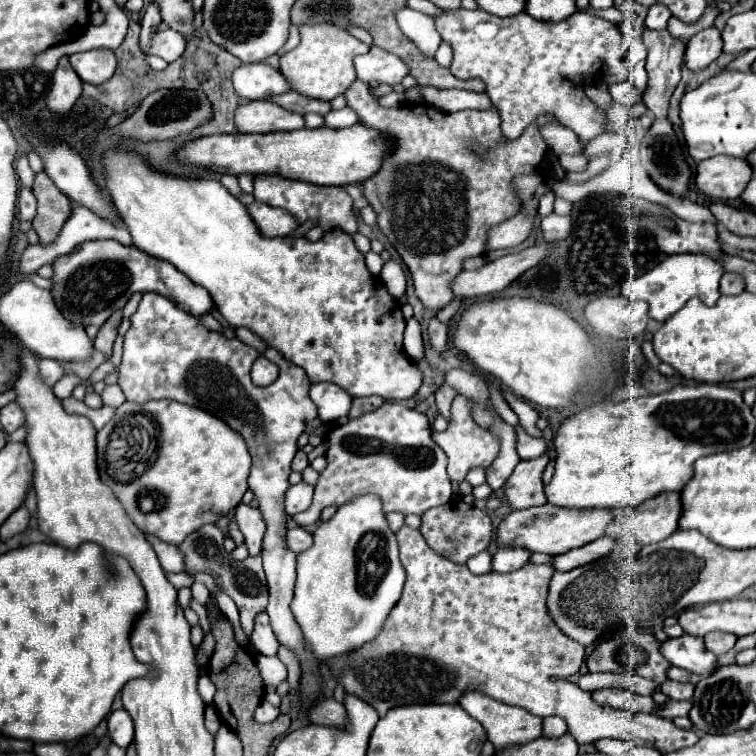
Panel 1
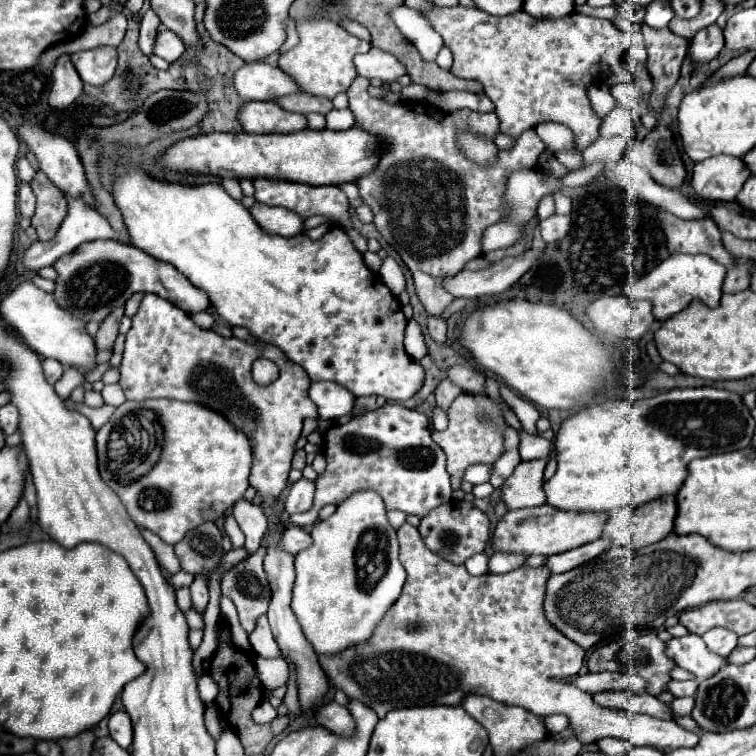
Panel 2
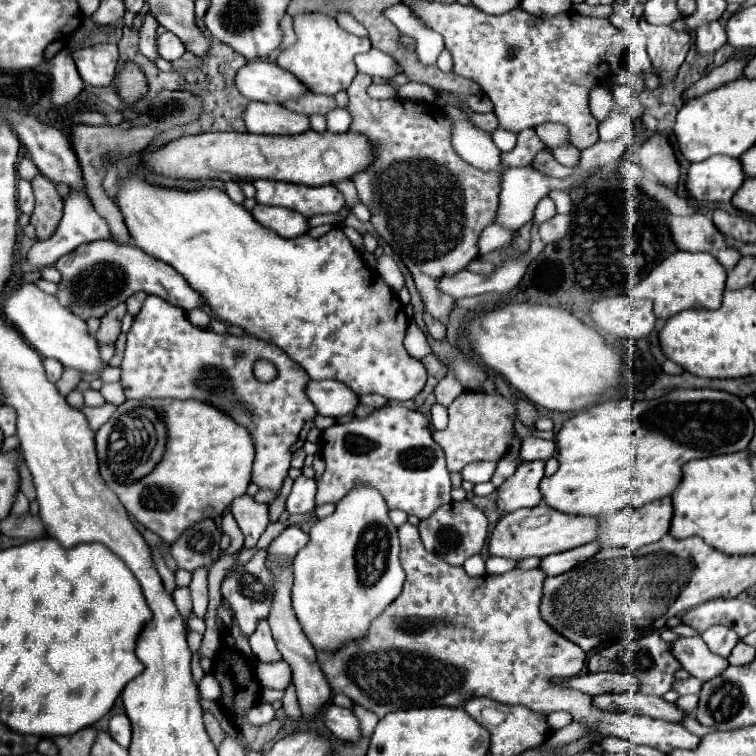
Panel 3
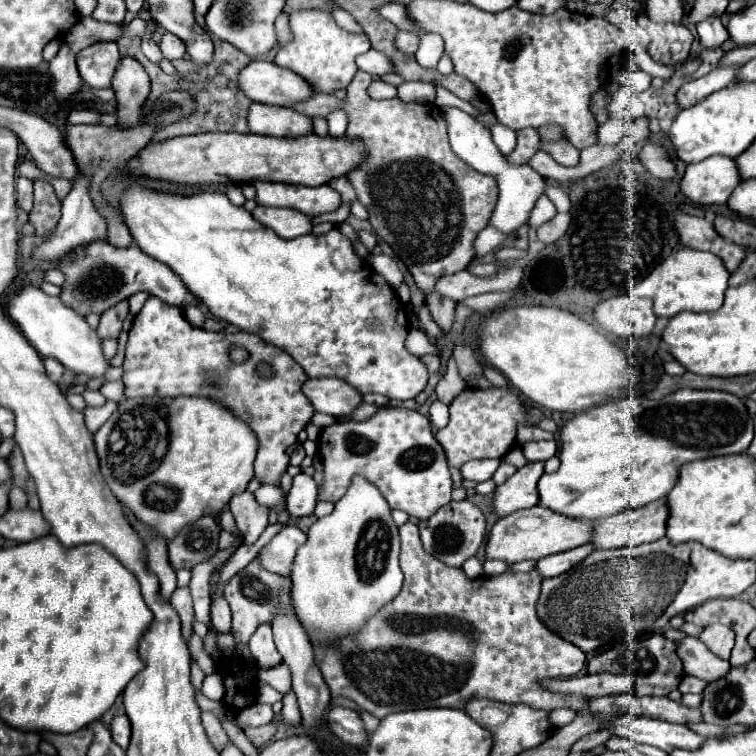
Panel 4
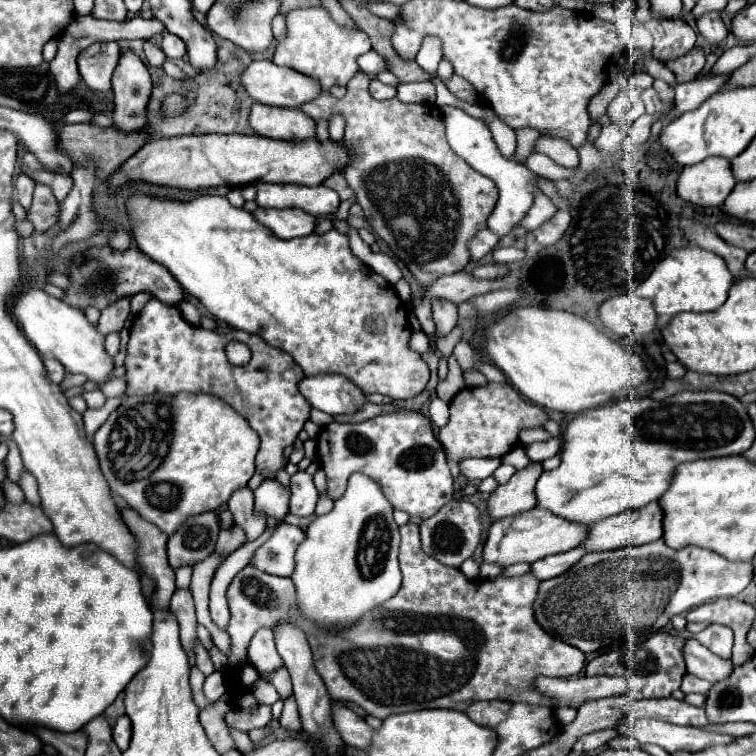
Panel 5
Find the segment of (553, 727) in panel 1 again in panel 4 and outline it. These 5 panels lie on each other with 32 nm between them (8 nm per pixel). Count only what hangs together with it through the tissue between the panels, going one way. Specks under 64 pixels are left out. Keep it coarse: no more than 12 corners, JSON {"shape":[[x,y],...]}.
{"shape":[[558,708],[550,712],[550,722],[558,728],[576,718],[574,710]]}

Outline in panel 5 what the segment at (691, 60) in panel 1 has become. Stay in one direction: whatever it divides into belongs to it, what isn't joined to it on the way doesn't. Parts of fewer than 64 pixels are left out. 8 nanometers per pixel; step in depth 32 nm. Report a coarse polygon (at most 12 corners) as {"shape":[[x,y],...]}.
{"shape":[[706,12],[696,20],[698,32],[718,44],[728,36],[720,12]]}

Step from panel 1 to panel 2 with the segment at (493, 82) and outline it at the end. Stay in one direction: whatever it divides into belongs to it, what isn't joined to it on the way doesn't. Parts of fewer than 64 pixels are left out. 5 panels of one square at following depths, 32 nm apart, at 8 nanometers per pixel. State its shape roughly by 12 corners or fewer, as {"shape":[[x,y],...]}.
{"shape":[[422,14],[478,80],[502,132],[602,120],[586,92],[620,40],[610,20]]}

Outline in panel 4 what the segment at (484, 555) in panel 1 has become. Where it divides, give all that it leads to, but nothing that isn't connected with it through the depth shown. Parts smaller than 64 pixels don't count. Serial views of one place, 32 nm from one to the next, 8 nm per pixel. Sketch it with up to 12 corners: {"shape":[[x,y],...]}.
{"shape":[[478,558],[464,562],[468,578],[478,578],[482,574],[482,562]]}

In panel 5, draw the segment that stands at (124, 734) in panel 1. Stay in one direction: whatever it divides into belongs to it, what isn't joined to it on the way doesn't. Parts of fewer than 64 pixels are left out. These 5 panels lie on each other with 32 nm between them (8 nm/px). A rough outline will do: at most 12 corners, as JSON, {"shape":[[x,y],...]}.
{"shape":[[120,716],[112,728],[114,742],[124,752],[130,746],[132,722]]}

